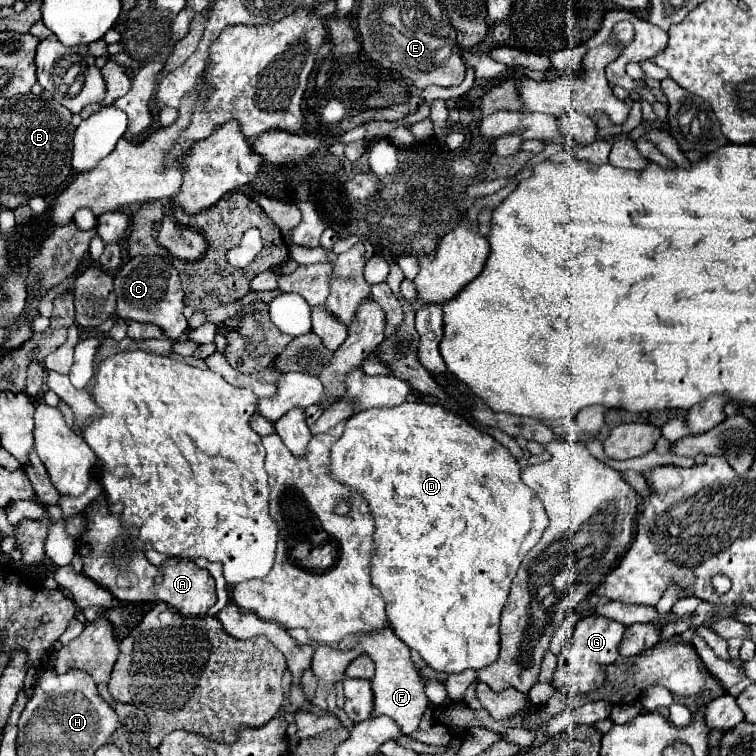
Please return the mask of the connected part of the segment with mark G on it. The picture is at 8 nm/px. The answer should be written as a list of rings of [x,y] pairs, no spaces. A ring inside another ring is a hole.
[[[595,615],[595,617],[579,619],[571,641],[563,648],[561,655],[557,656],[553,687],[567,693],[569,697],[577,697],[579,693],[587,693],[601,687],[601,683],[605,681],[601,665],[613,663],[619,657],[619,643],[623,639],[623,631],[625,631],[625,625],[609,617]]]

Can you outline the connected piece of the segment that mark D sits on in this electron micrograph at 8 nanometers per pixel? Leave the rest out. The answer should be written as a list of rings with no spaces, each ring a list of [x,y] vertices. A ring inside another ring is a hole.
[[[405,401],[397,407],[379,407],[379,409],[367,409],[367,411],[355,413],[345,423],[345,433],[331,447],[329,475],[331,475],[331,479],[335,479],[337,483],[343,483],[351,491],[361,493],[361,497],[369,505],[369,511],[375,521],[375,533],[373,533],[375,551],[371,557],[371,581],[381,591],[381,595],[387,603],[387,621],[393,627],[395,635],[409,649],[415,649],[433,669],[443,671],[443,673],[461,673],[465,669],[479,671],[485,665],[493,663],[499,657],[499,617],[501,617],[501,609],[507,601],[511,581],[513,581],[523,557],[531,551],[531,547],[535,547],[535,543],[541,539],[541,535],[549,523],[543,503],[539,503],[537,495],[521,481],[521,469],[519,469],[517,461],[509,455],[509,451],[499,441],[495,441],[491,435],[475,429],[461,415],[447,411],[441,405]]]

